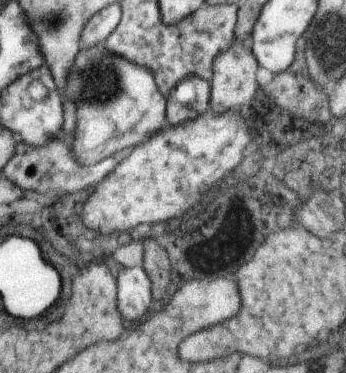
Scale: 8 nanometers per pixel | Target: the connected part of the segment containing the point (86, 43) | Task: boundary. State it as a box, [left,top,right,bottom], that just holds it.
[80,3,121,50]

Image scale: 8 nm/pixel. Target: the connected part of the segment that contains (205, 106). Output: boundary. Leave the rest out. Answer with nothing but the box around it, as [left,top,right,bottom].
[167,76,211,127]

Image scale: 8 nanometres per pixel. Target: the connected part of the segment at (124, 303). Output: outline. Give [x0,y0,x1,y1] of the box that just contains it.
[118,267,152,322]

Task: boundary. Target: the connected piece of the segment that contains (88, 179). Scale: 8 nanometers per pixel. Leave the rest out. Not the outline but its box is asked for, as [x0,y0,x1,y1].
[1,136,118,195]

